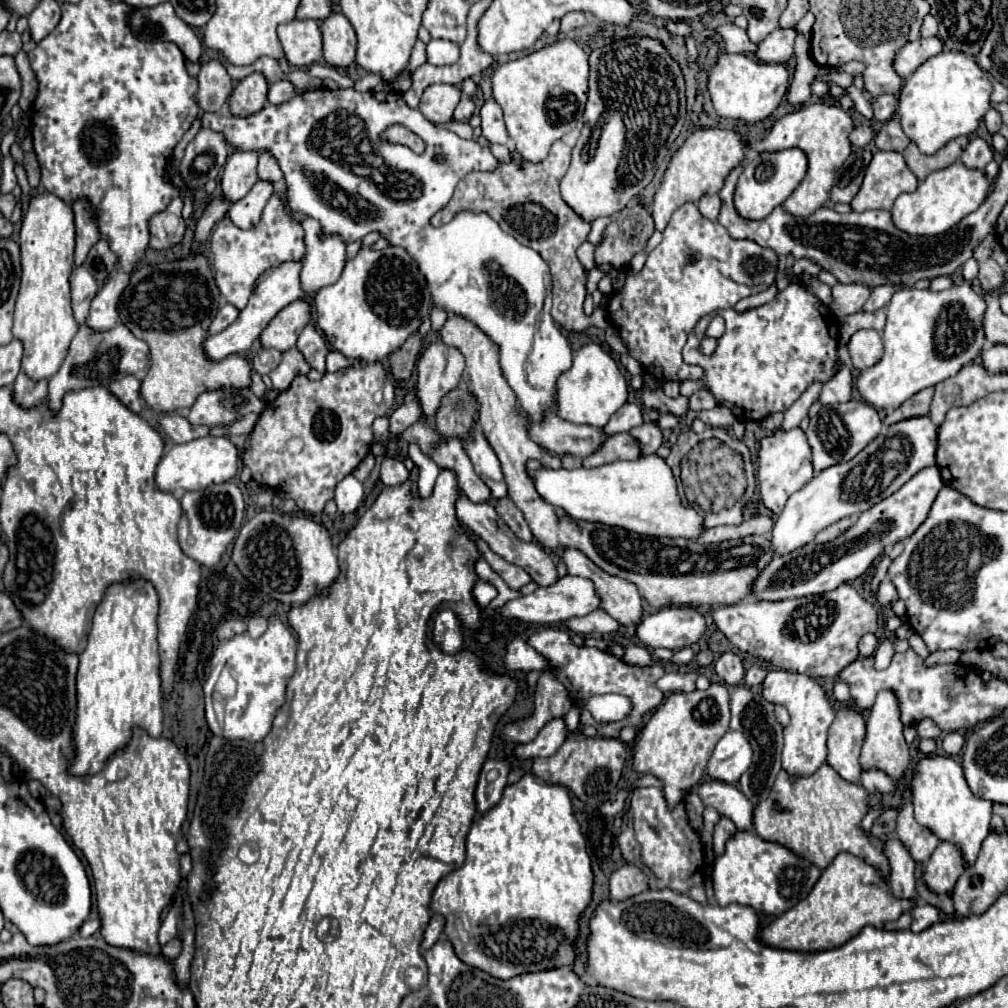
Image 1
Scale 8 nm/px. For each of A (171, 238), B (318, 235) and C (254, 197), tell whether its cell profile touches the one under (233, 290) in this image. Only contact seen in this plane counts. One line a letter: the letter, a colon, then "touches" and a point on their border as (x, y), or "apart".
A: apart
B: touches (303, 238)
C: touches (253, 225)

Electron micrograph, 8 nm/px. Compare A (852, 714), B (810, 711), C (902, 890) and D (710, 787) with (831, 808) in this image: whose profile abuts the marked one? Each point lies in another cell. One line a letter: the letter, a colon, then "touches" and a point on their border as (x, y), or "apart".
A: touches (840, 774)
B: touches (802, 775)
C: touches (885, 857)
D: touches (751, 817)

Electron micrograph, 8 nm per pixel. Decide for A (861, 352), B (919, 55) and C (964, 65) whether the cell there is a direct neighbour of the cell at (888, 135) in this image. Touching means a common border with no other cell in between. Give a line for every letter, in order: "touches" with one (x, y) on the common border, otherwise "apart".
A: apart
B: apart
C: touches (902, 128)

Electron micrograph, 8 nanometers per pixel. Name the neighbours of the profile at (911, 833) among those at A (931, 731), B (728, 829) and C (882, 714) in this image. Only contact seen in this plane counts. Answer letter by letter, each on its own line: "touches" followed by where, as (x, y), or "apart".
A: apart
B: apart
C: apart

